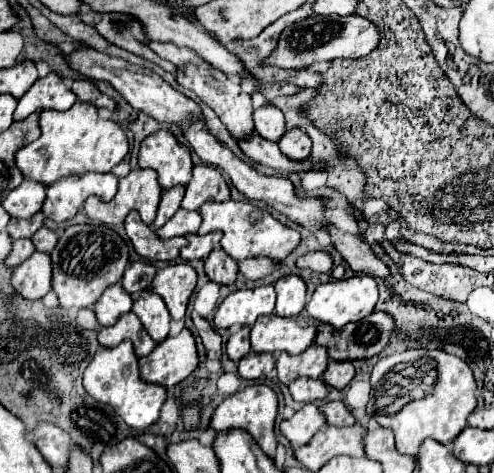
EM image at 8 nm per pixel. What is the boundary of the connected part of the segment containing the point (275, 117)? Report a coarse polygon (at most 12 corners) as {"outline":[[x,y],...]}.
{"outline":[[271,104],[253,112],[261,138],[279,142],[285,134],[283,112]]}

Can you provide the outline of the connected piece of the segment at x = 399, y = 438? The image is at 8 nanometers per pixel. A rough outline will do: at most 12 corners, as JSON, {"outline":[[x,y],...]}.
{"outline":[[407,350],[371,372],[369,418],[415,456],[475,410],[471,368]]}

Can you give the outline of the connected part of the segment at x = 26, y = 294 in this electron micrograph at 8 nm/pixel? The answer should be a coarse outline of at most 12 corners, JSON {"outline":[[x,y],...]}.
{"outline":[[35,252],[13,270],[11,286],[27,300],[51,292],[51,258]]}

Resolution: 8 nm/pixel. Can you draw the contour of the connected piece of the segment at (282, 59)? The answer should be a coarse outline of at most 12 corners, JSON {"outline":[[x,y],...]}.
{"outline":[[309,14],[287,26],[263,66],[363,58],[367,18]]}

